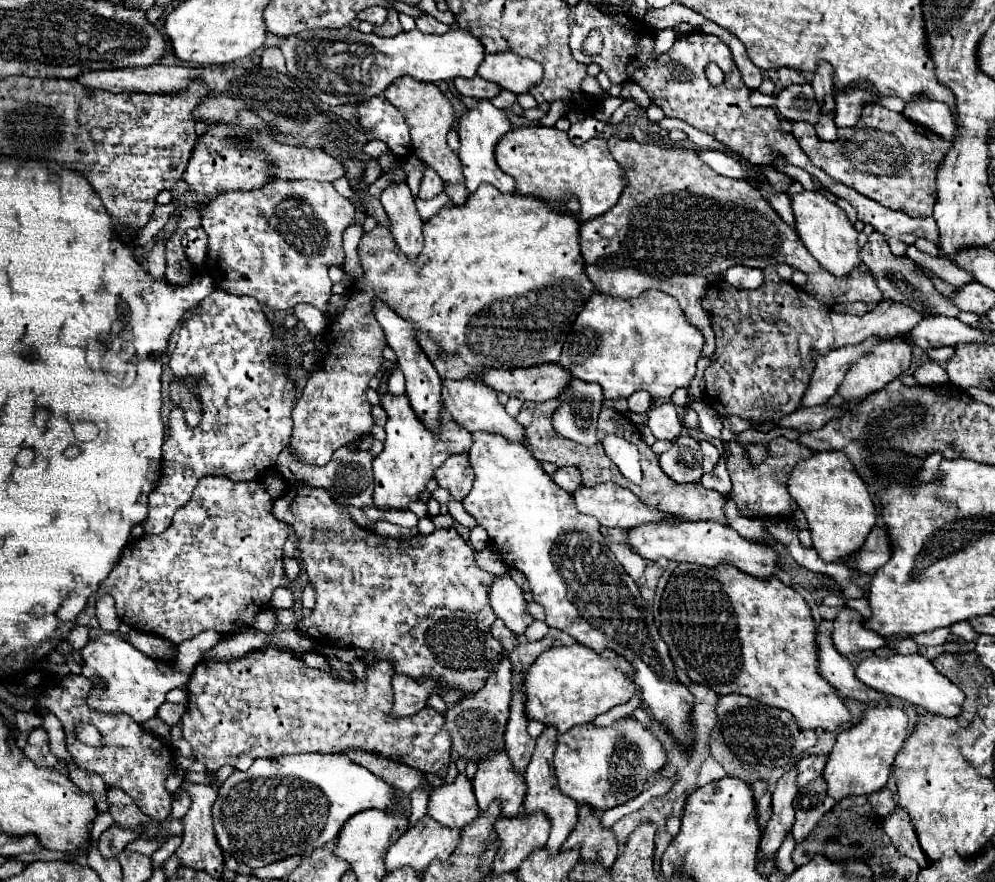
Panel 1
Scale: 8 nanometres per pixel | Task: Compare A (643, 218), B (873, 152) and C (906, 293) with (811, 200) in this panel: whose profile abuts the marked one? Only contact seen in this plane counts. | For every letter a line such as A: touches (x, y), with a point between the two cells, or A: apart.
A: touches (817, 260)
B: apart
C: touches (860, 256)

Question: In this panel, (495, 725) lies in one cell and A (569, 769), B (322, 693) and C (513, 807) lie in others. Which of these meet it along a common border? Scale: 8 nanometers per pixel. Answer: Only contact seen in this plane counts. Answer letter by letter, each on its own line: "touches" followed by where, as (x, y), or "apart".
A: apart
B: touches (448, 731)
C: touches (490, 753)

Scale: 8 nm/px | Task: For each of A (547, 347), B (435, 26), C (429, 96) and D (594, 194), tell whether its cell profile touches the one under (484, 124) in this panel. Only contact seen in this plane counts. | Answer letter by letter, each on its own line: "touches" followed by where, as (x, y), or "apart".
A: touches (493, 186)
B: apart
C: touches (463, 174)
D: touches (497, 163)

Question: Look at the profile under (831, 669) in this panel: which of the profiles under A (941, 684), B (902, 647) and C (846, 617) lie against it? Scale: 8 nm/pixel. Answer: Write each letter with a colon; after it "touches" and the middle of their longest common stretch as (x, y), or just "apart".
A: touches (866, 684)
B: apart
C: touches (836, 648)

